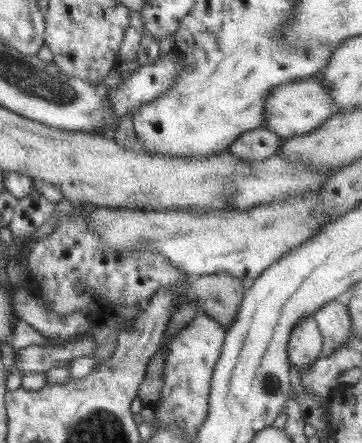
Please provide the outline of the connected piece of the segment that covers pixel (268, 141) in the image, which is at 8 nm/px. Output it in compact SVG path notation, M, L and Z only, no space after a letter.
M260 127L243 133L226 150L240 161L257 161L276 154L284 140L277 133Z

